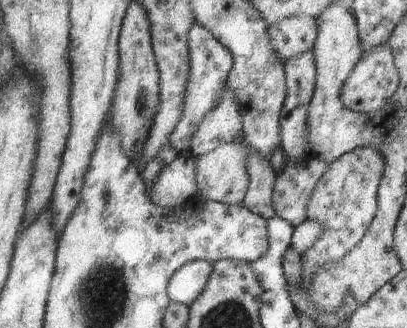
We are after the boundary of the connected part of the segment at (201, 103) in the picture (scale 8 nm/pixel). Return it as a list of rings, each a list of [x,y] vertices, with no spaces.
[[[196,22],[188,33],[188,44],[191,47],[191,73],[189,83],[187,84],[187,101],[182,120],[176,127],[175,133],[172,134],[170,142],[164,146],[160,154],[147,164],[143,179],[149,185],[158,178],[158,174],[162,172],[164,166],[168,166],[170,162],[174,162],[178,156],[190,156],[191,138],[199,128],[199,122],[215,109],[219,104],[219,98],[222,96],[224,87],[229,79],[229,74],[234,68],[234,58],[232,51],[224,46],[203,24]]]

